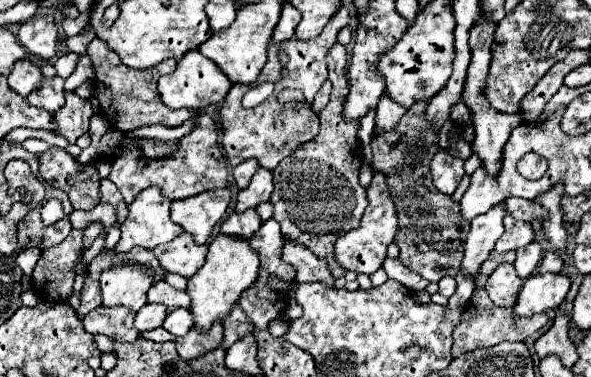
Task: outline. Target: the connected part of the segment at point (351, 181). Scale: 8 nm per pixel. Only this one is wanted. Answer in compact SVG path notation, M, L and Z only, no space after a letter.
M336 43L328 53L328 73L334 85L330 103L320 113L320 133L316 139L302 143L274 169L274 193L270 197L274 205L274 219L282 227L282 237L308 247L314 255L328 261L332 275L344 277L344 267L338 267L334 259L334 243L338 235L358 227L368 203L366 189L358 183L362 167L362 153L358 141L358 123L346 123L342 119L342 105L346 91L350 91L346 79L348 53L346 47Z

